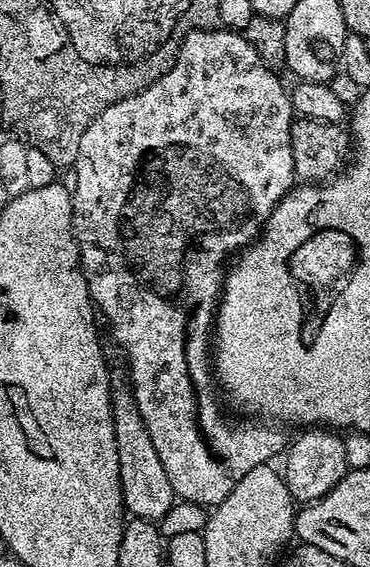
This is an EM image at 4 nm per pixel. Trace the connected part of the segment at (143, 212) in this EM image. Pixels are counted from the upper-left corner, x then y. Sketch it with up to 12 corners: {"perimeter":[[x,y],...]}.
{"perimeter":[[191,29],[80,135],[82,274],[174,496],[288,445],[226,422],[228,258],[295,182],[292,106]]}

